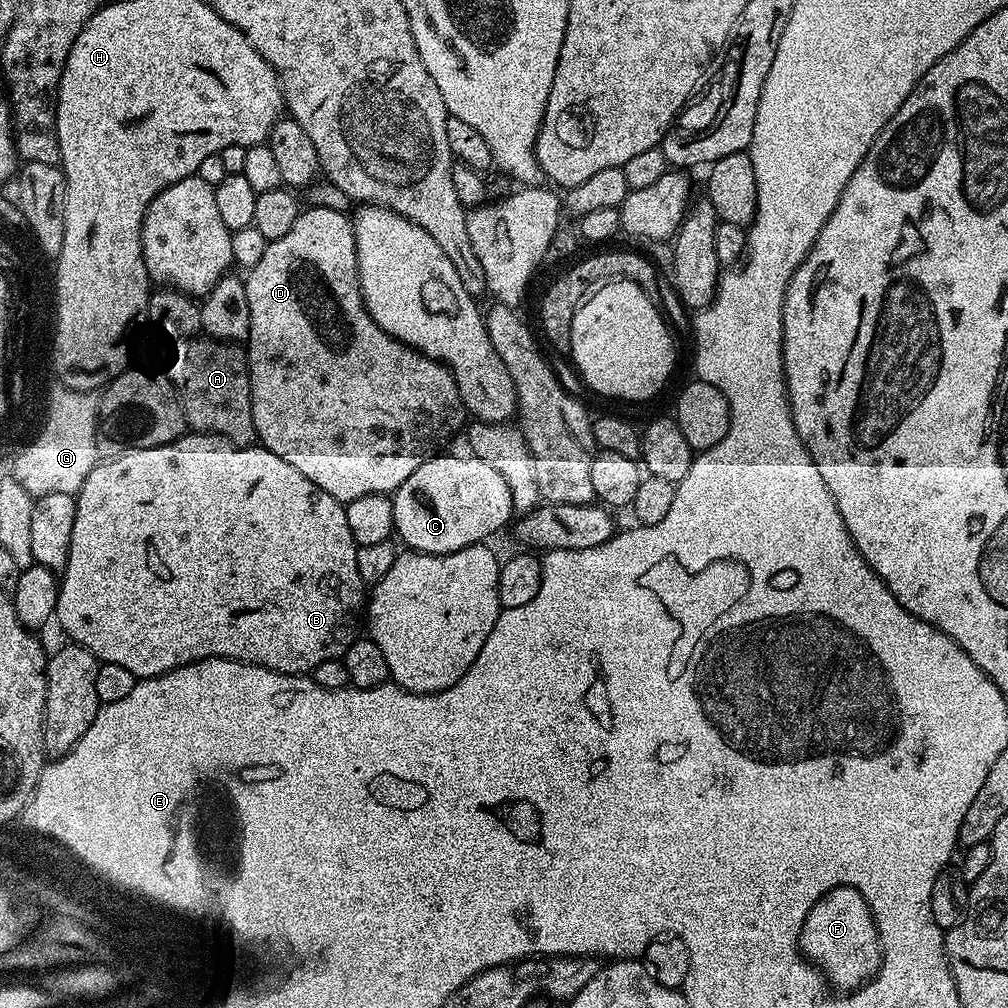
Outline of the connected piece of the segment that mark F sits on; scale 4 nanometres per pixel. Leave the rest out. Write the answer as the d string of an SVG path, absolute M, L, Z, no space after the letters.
M831 888L818 903L813 904L810 914L804 919L800 950L823 973L827 983L836 987L833 989L851 990L868 983L880 968L880 931L872 917L872 907L864 901L863 894L857 888Z

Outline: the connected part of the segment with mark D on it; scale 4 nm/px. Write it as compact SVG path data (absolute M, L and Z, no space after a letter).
M308 208L301 211L298 222L283 238L269 240L266 254L258 266L247 269L246 298L250 302L250 334L246 341L248 357L248 377L252 387L252 413L256 427L256 440L263 447L270 449L282 462L290 462L294 470L306 474L314 486L318 486L326 494L330 494L341 504L346 505L354 498L362 498L366 494L395 494L398 486L422 466L422 462L433 455L456 431L466 424L464 399L458 394L458 386L452 377L452 371L439 360L431 360L421 356L415 348L403 344L382 331L364 309L364 295L360 292L358 278L358 262L356 261L356 239L351 219L343 216L336 208Z

